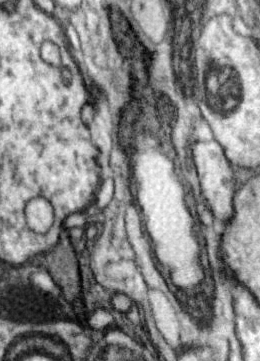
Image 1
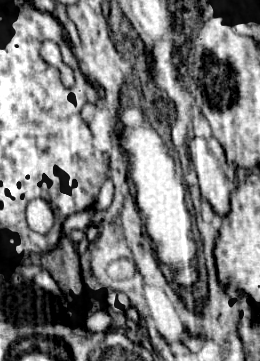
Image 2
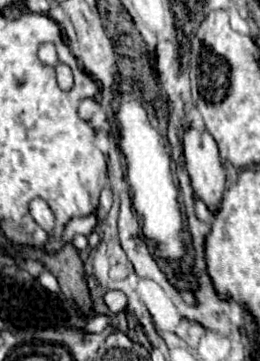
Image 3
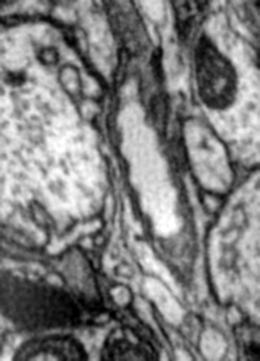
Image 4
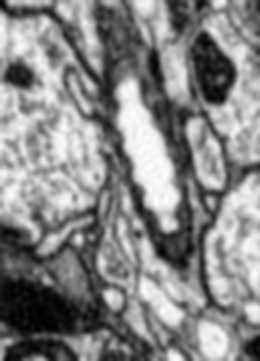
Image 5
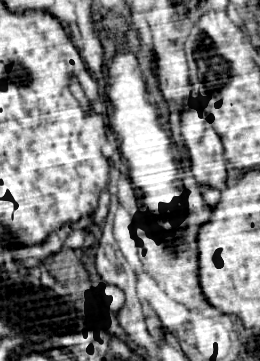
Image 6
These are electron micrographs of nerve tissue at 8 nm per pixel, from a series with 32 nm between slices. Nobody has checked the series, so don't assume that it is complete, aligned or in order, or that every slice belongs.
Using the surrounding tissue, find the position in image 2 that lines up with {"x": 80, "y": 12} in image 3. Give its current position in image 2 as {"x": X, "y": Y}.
{"x": 84, "y": 16}

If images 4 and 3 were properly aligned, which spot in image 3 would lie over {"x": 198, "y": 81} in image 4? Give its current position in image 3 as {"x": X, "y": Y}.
{"x": 196, "y": 80}

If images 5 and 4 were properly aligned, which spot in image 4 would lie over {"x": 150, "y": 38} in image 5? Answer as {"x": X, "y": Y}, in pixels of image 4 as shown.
{"x": 157, "y": 38}

